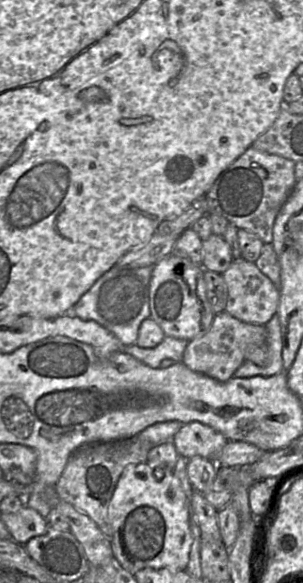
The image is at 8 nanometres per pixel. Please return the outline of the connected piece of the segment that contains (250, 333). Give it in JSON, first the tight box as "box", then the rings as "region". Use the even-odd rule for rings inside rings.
{"box":[182,312,266,381],"region":[[[226,312],[215,315],[209,330],[202,336],[188,342],[182,363],[194,372],[204,374],[218,381],[227,381],[246,360],[249,346],[266,342],[265,325],[245,323]]]}

